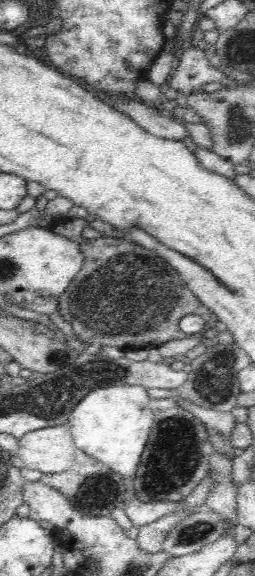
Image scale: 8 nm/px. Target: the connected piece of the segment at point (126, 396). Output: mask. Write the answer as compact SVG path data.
M109 385L93 389L69 415L76 449L123 478L133 480L147 448L154 424L147 389L137 385Z

